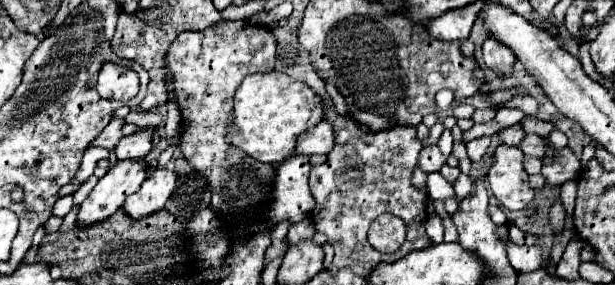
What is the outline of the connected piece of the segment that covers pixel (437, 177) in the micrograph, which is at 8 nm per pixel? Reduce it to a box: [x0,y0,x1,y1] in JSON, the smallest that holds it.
[427,172,455,200]

